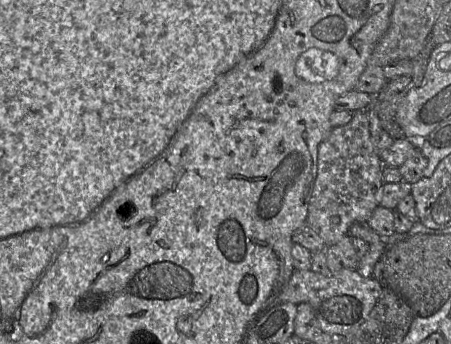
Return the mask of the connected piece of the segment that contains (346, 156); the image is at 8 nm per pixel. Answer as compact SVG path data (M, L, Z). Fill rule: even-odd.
M356 111L353 114L352 120L346 125L333 128L329 136L319 145L317 153L317 175L314 183L314 187L311 193L310 202L307 212L307 223L311 228L323 239L325 246L332 246L340 241L343 237L348 235L350 226L355 222L367 222L372 216L374 210L379 206L380 192L383 186L382 170L383 163L371 141L369 119L366 111Z

